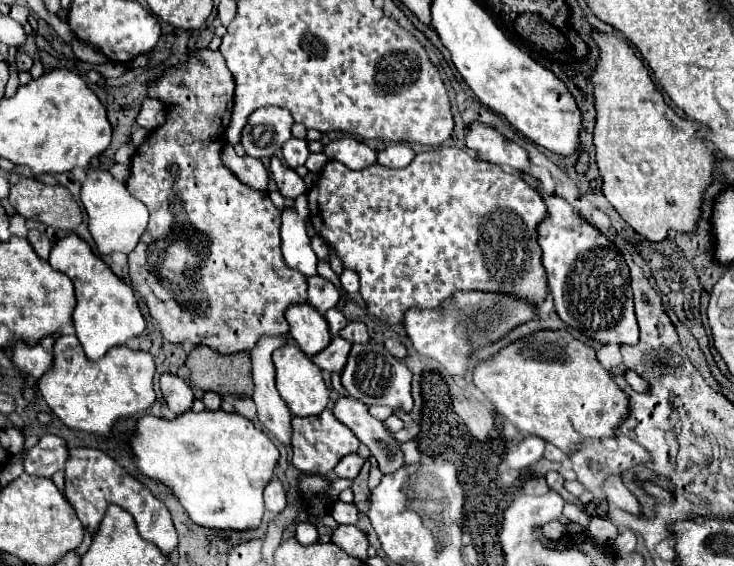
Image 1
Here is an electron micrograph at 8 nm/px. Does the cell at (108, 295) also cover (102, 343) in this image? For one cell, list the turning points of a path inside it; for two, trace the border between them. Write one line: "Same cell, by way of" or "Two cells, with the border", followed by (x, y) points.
Same cell, by way of (110, 319)

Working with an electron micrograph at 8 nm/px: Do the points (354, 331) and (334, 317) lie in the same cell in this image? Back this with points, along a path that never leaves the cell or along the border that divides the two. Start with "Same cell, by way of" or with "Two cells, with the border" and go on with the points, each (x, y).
Two cells, with the border (340, 335), (340, 331), (348, 324), (348, 321)

